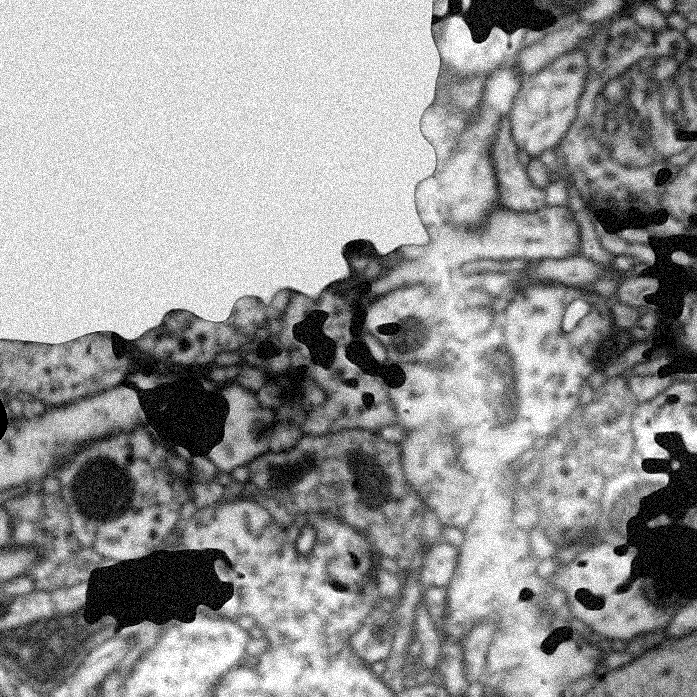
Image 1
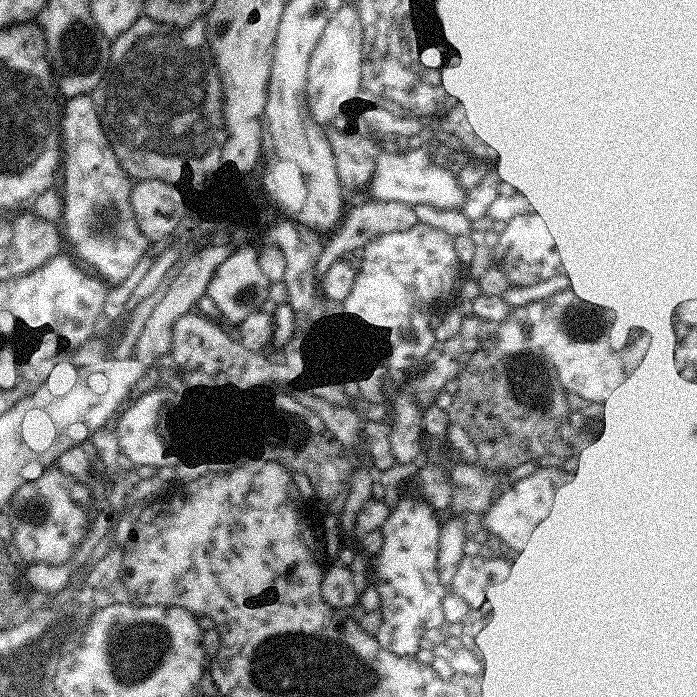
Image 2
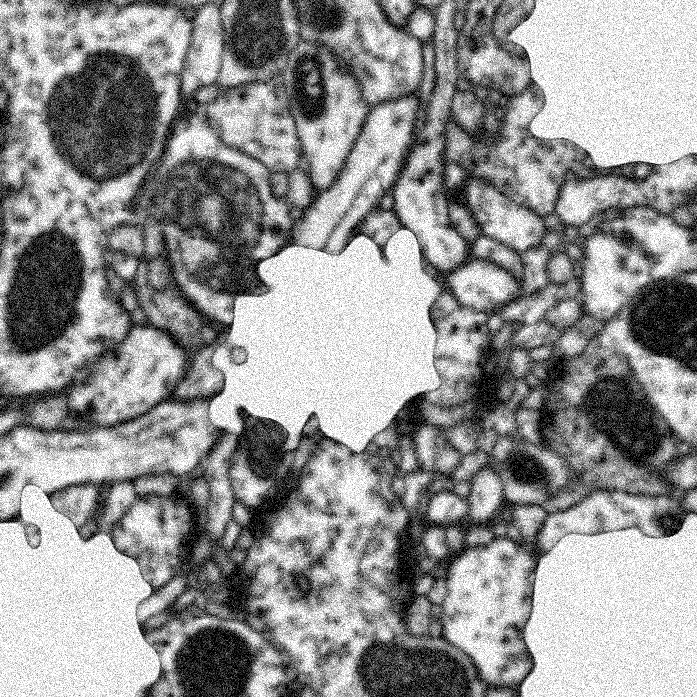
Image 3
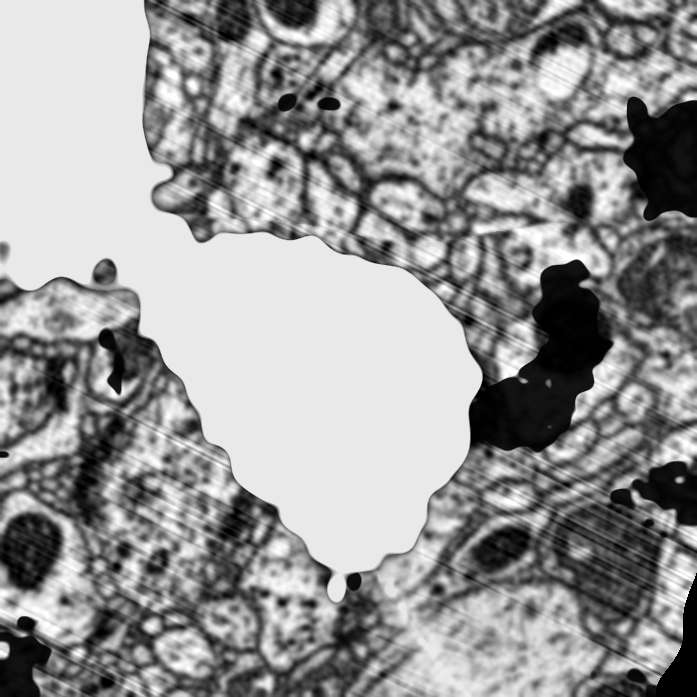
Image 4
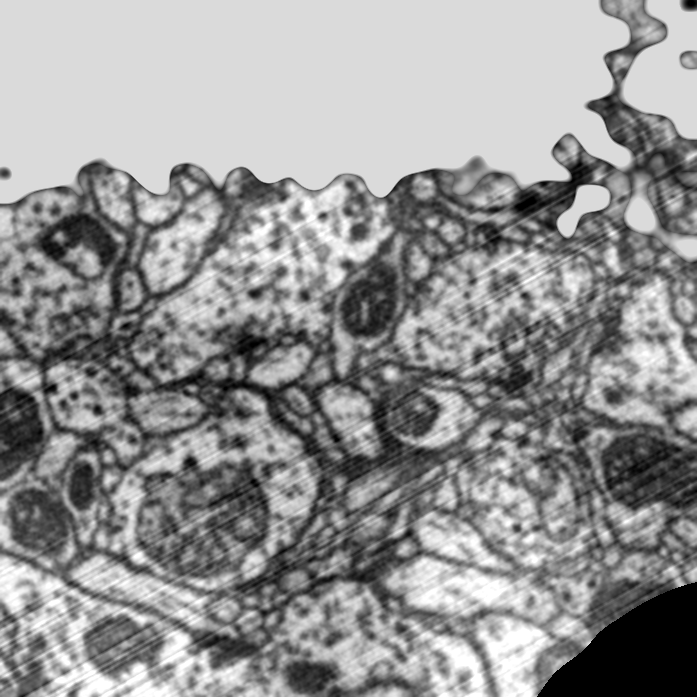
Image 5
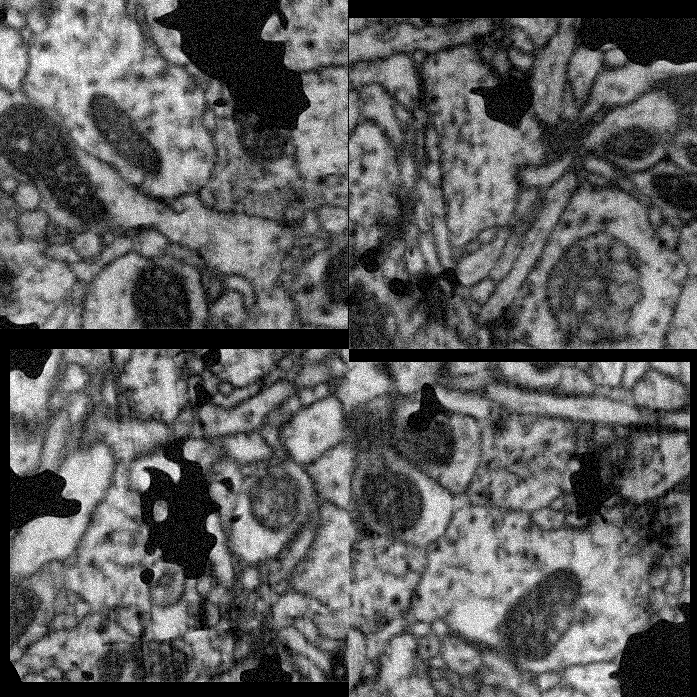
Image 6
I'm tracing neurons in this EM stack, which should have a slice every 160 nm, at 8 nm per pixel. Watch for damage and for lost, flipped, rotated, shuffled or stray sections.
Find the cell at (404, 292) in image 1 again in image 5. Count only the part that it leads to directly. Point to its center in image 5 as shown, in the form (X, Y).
(283, 366)

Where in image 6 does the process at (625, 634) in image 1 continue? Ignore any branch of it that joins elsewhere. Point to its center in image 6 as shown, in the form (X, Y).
(87, 196)

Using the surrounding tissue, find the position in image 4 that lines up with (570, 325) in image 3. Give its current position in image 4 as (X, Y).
(472, 302)

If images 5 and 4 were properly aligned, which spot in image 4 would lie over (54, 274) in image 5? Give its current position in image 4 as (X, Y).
(385, 119)

